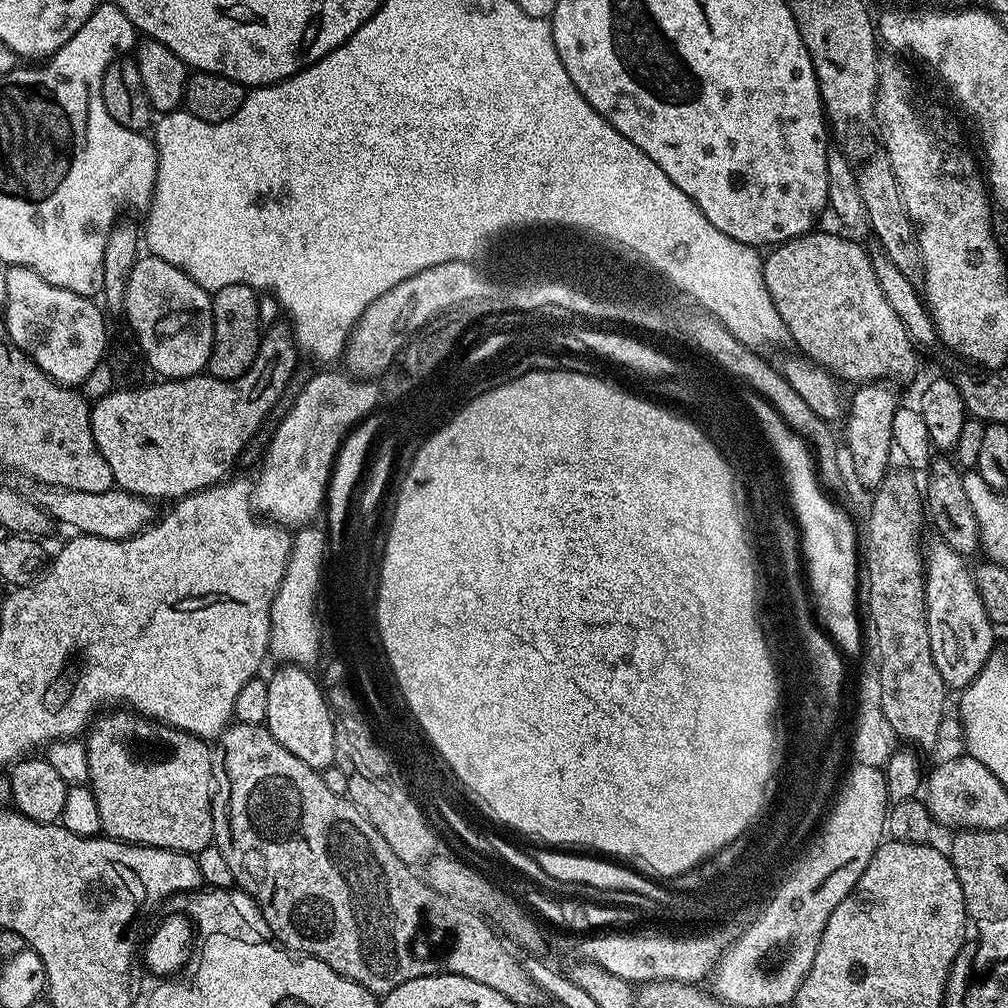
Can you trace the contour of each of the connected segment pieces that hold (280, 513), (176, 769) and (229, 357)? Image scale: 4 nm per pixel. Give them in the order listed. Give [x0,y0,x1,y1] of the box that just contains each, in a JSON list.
[[254,371,360,526],[84,710,213,854],[207,284,262,380]]

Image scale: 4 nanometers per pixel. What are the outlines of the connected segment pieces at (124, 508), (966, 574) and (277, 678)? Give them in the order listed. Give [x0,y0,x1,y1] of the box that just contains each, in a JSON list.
[[34,486,153,540],[923,538,997,689],[266,664,336,770]]

